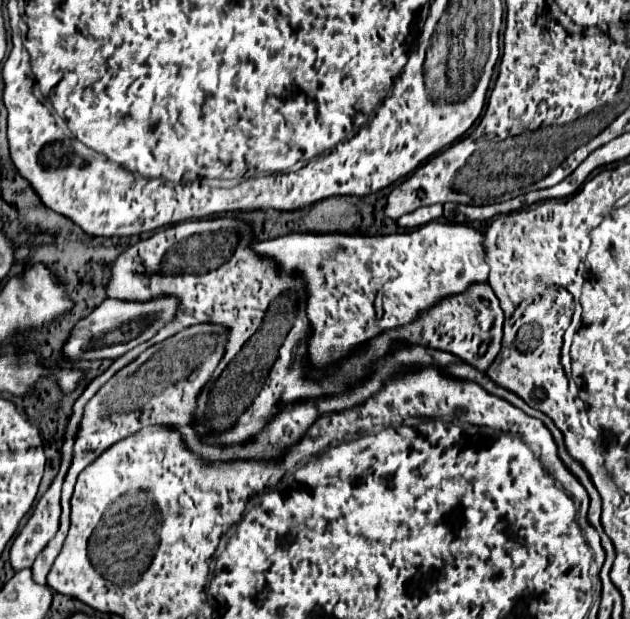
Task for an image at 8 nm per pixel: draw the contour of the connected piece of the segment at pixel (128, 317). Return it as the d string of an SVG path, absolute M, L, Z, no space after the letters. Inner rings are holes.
M165 295L165 299L149 299L149 303L129 303L123 299L103 301L89 317L81 319L73 327L71 337L65 345L65 355L69 359L117 359L133 347L149 341L163 325L175 319L177 315L175 295ZM163 321L163 323L161 323Z

